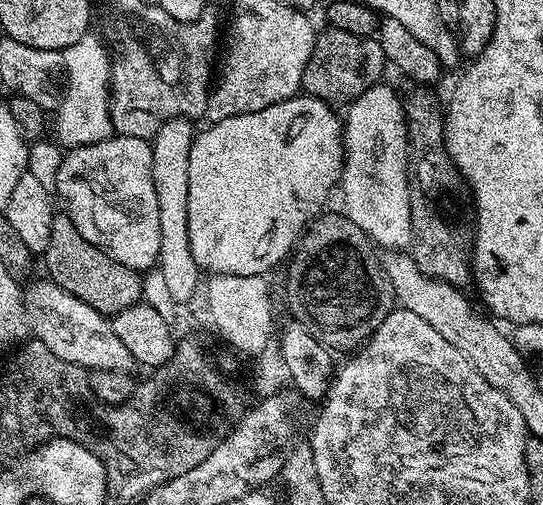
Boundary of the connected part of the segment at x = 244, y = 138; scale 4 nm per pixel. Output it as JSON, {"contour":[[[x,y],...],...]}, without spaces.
{"contour":[[[298,94],[289,100],[275,102],[275,106],[267,106],[267,110],[255,110],[251,114],[239,114],[235,118],[223,118],[223,122],[215,122],[205,126],[193,137],[191,146],[191,170],[187,170],[187,234],[191,238],[191,254],[195,258],[198,269],[202,273],[213,276],[239,274],[240,276],[265,276],[280,262],[294,251],[307,225],[314,218],[322,215],[329,195],[334,195],[341,178],[341,167],[345,165],[345,146],[343,143],[343,120],[336,116],[330,105],[324,104],[319,98]]]}

